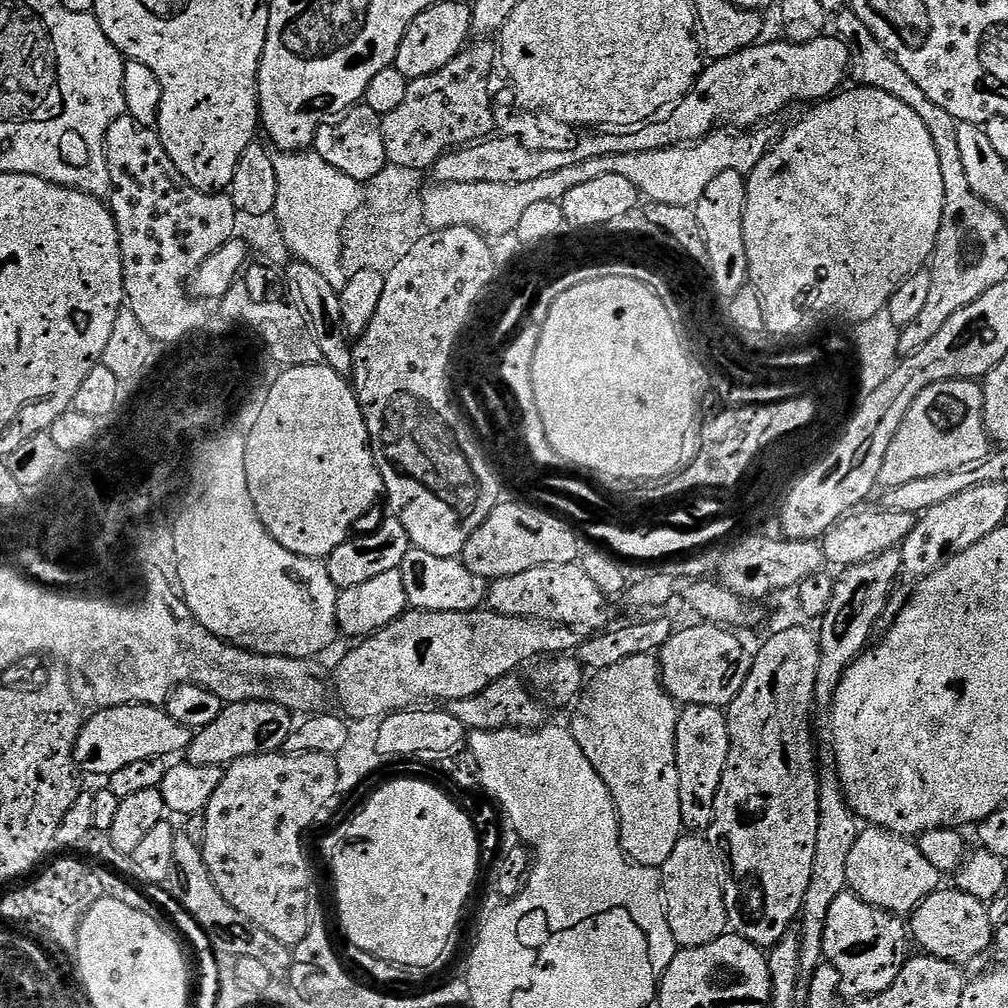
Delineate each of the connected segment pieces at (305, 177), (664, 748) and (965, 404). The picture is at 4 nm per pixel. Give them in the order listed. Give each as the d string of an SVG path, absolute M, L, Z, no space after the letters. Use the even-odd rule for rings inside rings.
M315 150L272 152L274 174L278 177L278 202L275 215L289 253L299 263L314 266L322 278L337 288L340 280L340 224L344 216L360 204L360 188L352 184L350 174L330 166Z
M634 654L634 658L625 658L623 662L617 662L614 666L610 666L610 670L602 670L595 673L587 681L586 687L581 691L574 707L576 707L576 713L572 716L570 731L578 742L578 746L582 746L582 754L586 754L586 758L590 758L590 766L594 766L594 770L598 770L598 778L602 778L602 782L606 782L606 786L610 790L616 813L620 819L620 844L624 847L624 852L633 864L641 868L659 870L666 862L666 858L670 858L670 854L680 840L682 829L684 828L682 814L680 813L680 803L678 802L678 766L676 765L676 718L678 705L664 688L659 659L655 655Z
M974 380L938 382L934 386L926 386L926 390L918 394L902 426L898 426L898 434L894 434L894 442L890 442L890 450L886 450L886 458L882 462L880 484L889 489L902 486L902 482L911 482L913 478L930 478L930 474L957 472L960 468L970 468L982 462L988 457L989 451L990 437L984 421L983 387Z

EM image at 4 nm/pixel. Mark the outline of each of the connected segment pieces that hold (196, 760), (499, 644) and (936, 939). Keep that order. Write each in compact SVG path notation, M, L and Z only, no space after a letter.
M238 702L225 704L222 714L193 735L186 760L189 764L227 766L247 756L281 751L294 727L293 713L274 702Z
M409 610L404 613L404 615L399 616L398 619L392 623L390 626L386 626L383 628L381 632L375 632L374 635L361 639L359 641L360 644L357 646L356 649L353 650L353 652L348 652L344 656L344 661L341 662L340 665L336 668L336 692L334 688L334 696L336 699L336 696L338 699L340 699L340 704L344 709L342 709L343 715L345 717L351 718L353 721L356 720L372 720L375 721L377 718L383 718L388 715L389 712L394 712L397 710L408 710L413 707L412 704L415 702L415 700L441 700L441 702L447 702L450 700L465 700L466 698L470 698L471 696L477 696L479 692L482 690L486 690L489 688L495 680L498 678L502 678L503 676L510 676L513 675L517 671L516 667L519 666L519 664L524 664L527 662L527 660L532 660L535 658L535 656L544 656L540 658L560 658L563 657L565 654L572 654L575 653L576 649L579 648L580 642L581 642L582 636L579 631L575 628L567 628L566 626L562 626L561 624L547 624L546 622L542 622L541 620L531 620L530 618L514 618L513 616L503 616L502 614L498 614L497 612L493 612L491 610L477 610L474 612L422 612L419 610Z
M957 888L937 889L919 904L910 916L910 934L927 955L966 964L994 942L994 923L987 903Z

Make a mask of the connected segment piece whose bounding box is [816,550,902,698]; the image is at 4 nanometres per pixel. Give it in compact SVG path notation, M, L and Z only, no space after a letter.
M899 551L884 552L868 561L852 564L840 574L834 586L834 598L830 598L830 610L826 610L818 627L820 669L816 679L816 695L820 698L831 697L838 682L844 677L844 671L869 647L873 639L872 631L888 604L888 595L896 579L902 576Z

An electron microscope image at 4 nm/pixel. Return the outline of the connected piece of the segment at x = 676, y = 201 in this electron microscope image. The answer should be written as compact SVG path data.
M717 131L699 142L685 144L678 148L650 150L642 154L614 154L606 158L586 158L586 162L566 166L566 170L554 170L554 174L545 174L542 178L534 178L534 182L514 182L510 186L502 186L502 182L433 183L428 186L428 200L424 200L424 212L428 212L428 224L436 224L436 232L450 230L454 226L471 228L473 224L476 224L473 230L481 232L485 238L493 238L492 236L511 237L515 233L520 219L526 215L526 210L531 210L538 202L559 202L564 199L566 194L570 194L570 190L574 190L574 186L583 186L585 182L590 182L594 178L603 178L605 174L619 174L621 178L634 182L634 186L645 201L654 204L666 202L666 206L691 208L702 198L706 186L710 186L710 182L714 182L714 178L718 178L718 174L722 174L726 170L750 173L768 153L770 140L764 136L752 136L756 134L727 136L724 132L727 131Z

